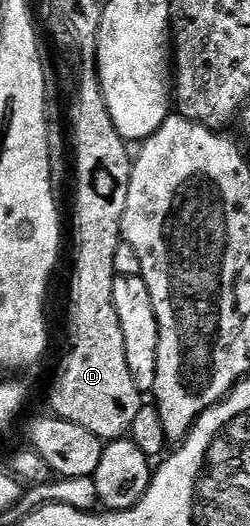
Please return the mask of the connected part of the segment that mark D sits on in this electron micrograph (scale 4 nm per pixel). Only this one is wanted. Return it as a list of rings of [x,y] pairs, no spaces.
[[[75,88],[81,96],[81,108],[72,105],[71,116],[73,117],[73,135],[71,136],[72,147],[81,144],[81,173],[75,176],[77,183],[77,201],[73,204],[73,281],[69,284],[69,353],[65,356],[65,361],[61,364],[61,373],[53,380],[53,389],[49,392],[49,404],[52,415],[59,420],[67,422],[75,422],[75,426],[83,426],[83,430],[91,430],[91,434],[95,434],[103,442],[110,440],[119,440],[126,435],[125,432],[137,420],[137,415],[141,412],[141,400],[143,393],[135,386],[135,381],[131,378],[131,369],[127,367],[127,349],[123,347],[123,326],[119,326],[119,314],[115,314],[115,298],[113,297],[113,281],[117,276],[115,270],[115,252],[123,241],[121,235],[121,223],[123,222],[123,214],[127,206],[127,190],[129,189],[129,175],[133,169],[131,163],[131,152],[127,149],[126,141],[115,130],[115,122],[111,122],[111,114],[109,112],[101,112],[101,108],[97,108],[97,104],[93,104],[93,96],[89,96],[89,88]]]

